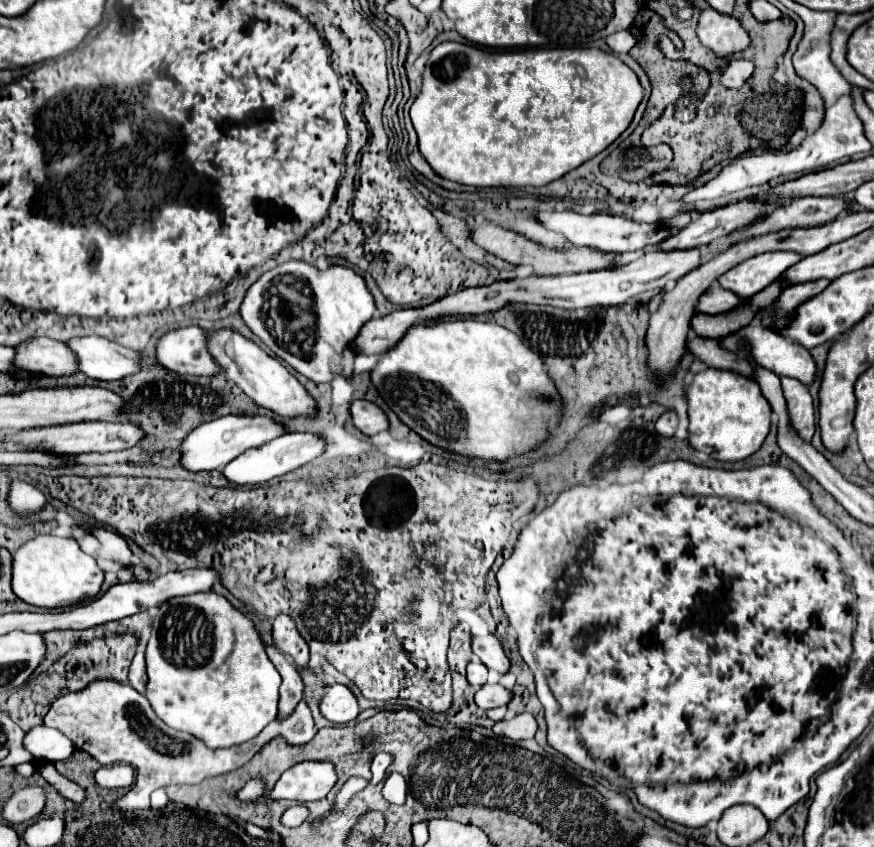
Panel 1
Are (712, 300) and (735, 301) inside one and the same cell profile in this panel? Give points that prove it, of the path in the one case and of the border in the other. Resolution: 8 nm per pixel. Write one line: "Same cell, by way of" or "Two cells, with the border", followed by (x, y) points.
Same cell, by way of (724, 297)

